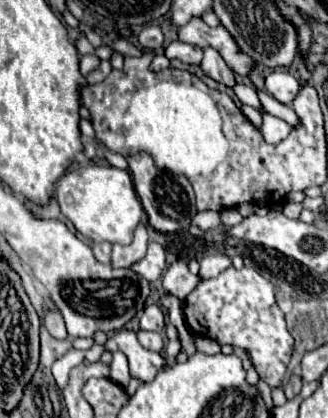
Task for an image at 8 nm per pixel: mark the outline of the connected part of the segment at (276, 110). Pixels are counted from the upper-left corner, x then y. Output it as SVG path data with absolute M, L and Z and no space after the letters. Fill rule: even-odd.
M257 91L257 95L259 95L259 101L261 101L265 113L283 119L283 121L287 121L289 125L297 125L297 115L295 115L287 105L275 101L275 97L271 97L267 91Z

